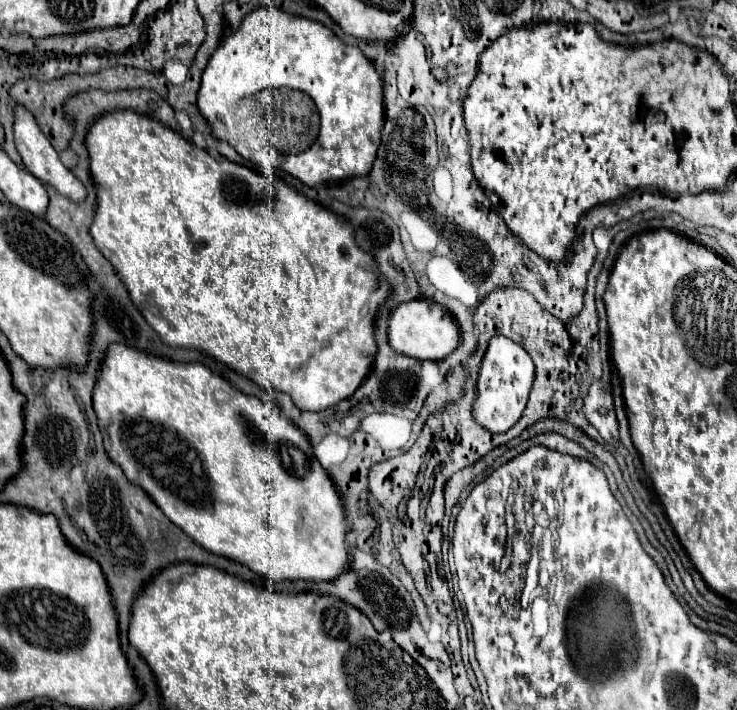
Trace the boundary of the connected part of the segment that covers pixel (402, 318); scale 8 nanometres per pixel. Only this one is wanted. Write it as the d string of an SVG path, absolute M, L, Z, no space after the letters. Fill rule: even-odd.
M413 299L409 303L397 305L391 311L387 325L387 341L401 355L409 355L421 361L443 361L449 353L457 349L459 329L453 317L443 307L435 305L429 299Z

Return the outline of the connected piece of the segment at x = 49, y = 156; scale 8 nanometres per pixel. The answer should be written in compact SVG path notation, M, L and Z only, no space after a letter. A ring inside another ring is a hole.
M13 103L13 135L15 135L15 145L23 159L23 165L31 175L35 175L43 183L49 183L51 187L55 187L65 197L71 197L73 201L85 199L83 183L61 163L61 159L59 159L57 151L53 149L53 145L49 143L49 139L45 139L45 135L41 135L41 129L37 127L37 121L33 119L33 115L29 115L29 111L25 111L25 107L21 107L17 103Z

